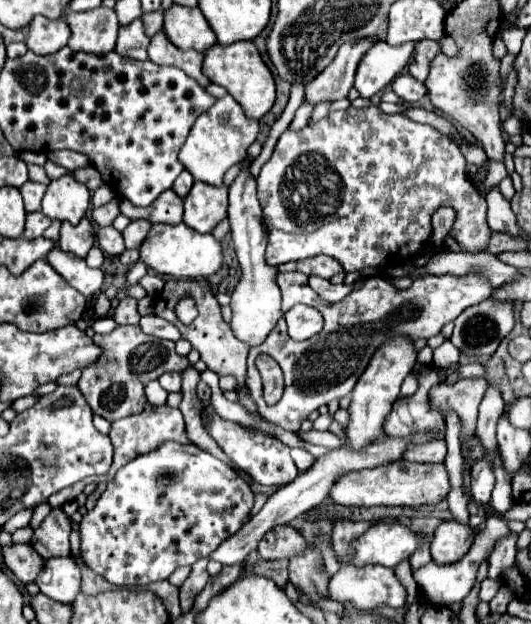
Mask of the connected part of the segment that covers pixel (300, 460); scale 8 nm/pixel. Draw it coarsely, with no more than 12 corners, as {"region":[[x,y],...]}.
{"region":[[292,450],[298,472],[306,472],[314,458],[304,450]]}

